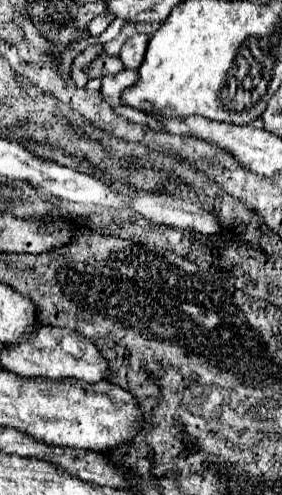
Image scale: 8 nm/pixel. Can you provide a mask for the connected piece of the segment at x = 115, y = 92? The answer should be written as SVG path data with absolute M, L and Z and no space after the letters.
M123 70L121 74L107 74L101 86L103 100L109 102L111 106L125 106L125 102L121 102L121 94L129 86L133 86L133 82L137 82L135 70Z

